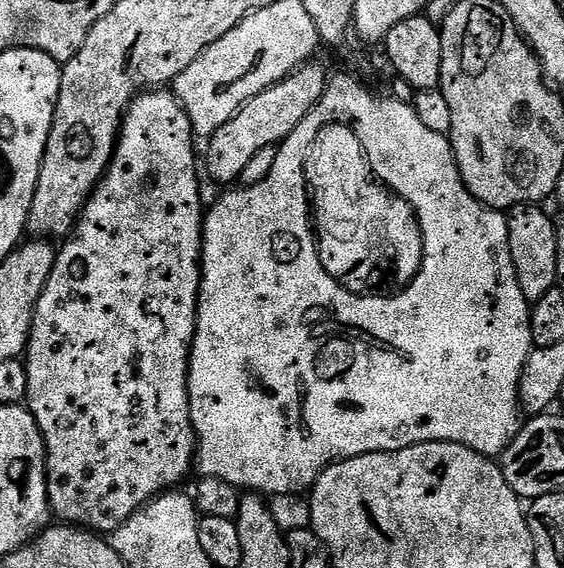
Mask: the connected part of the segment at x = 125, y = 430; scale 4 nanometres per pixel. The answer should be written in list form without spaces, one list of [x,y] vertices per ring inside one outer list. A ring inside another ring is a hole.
[[[147,89],[136,95],[135,100],[127,106],[127,113],[123,117],[123,125],[119,128],[119,141],[115,145],[115,155],[111,163],[107,166],[107,174],[103,176],[98,187],[91,192],[90,199],[83,207],[83,214],[79,216],[75,230],[71,232],[64,247],[58,248],[53,273],[49,273],[49,281],[45,281],[45,289],[37,301],[37,309],[33,317],[31,326],[31,336],[27,342],[25,352],[25,362],[27,364],[27,376],[29,385],[27,386],[27,398],[25,406],[31,412],[31,416],[37,421],[37,425],[43,434],[43,444],[47,447],[47,492],[51,502],[51,510],[56,520],[72,527],[82,527],[88,531],[96,533],[110,533],[117,530],[133,513],[137,513],[146,503],[150,503],[156,495],[164,494],[168,489],[175,489],[180,486],[179,482],[193,471],[193,464],[197,459],[197,444],[195,442],[195,430],[191,420],[191,398],[189,397],[189,365],[191,364],[191,346],[195,340],[195,330],[197,329],[197,317],[199,316],[199,286],[203,280],[203,222],[205,216],[205,205],[199,196],[199,171],[195,168],[195,142],[197,136],[191,129],[191,122],[185,113],[185,109],[179,103],[179,98],[175,96],[171,89]]]

